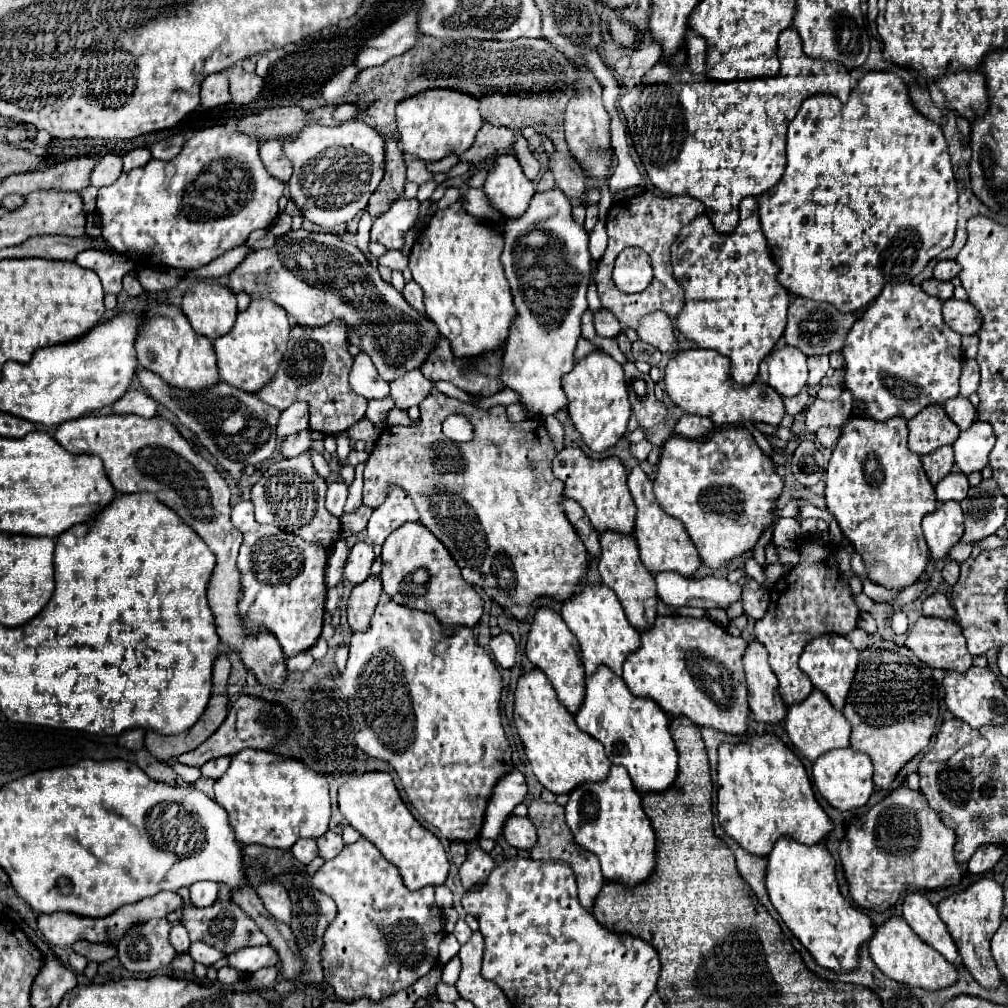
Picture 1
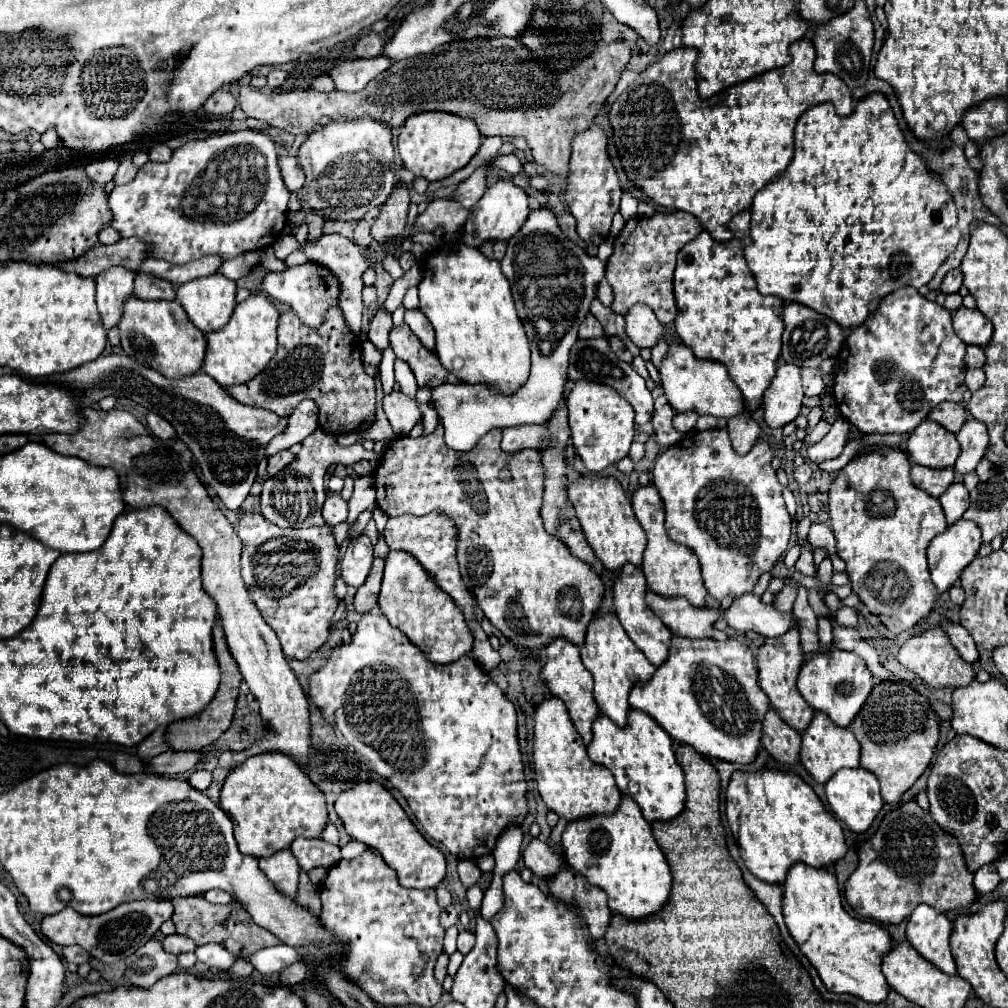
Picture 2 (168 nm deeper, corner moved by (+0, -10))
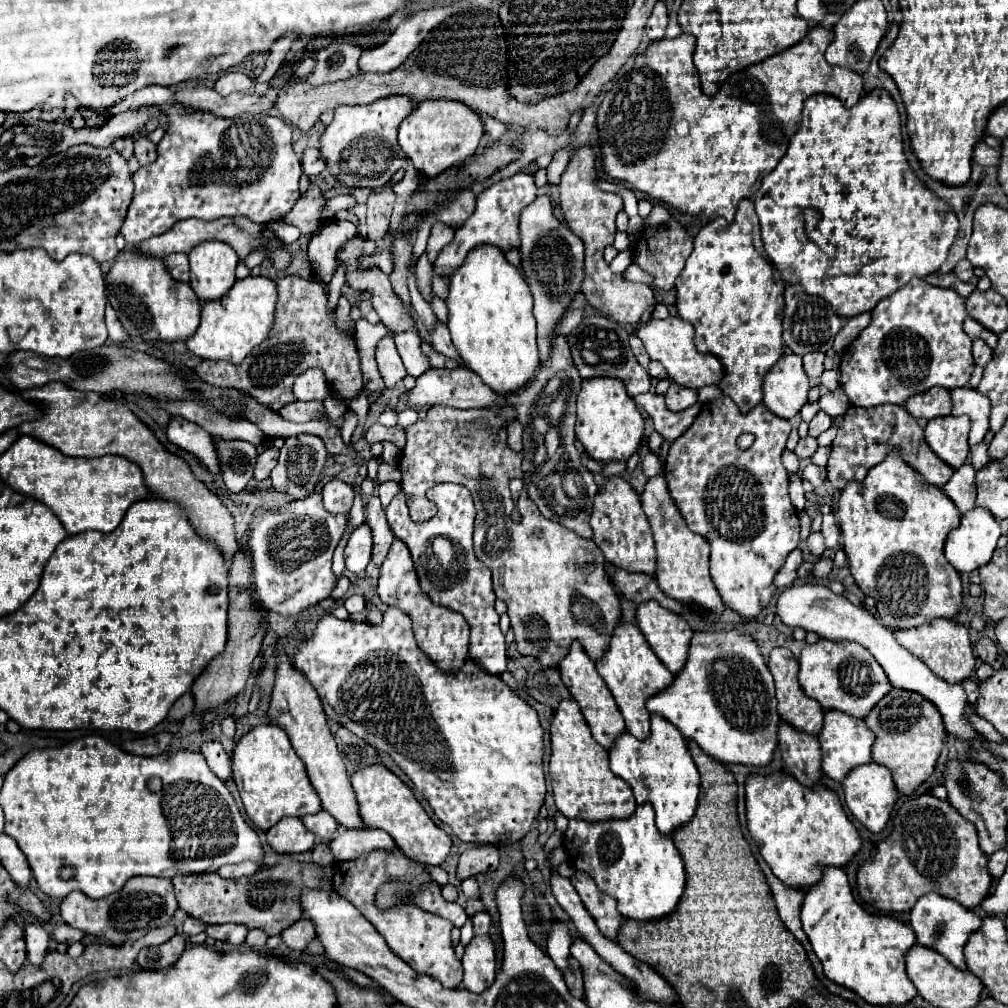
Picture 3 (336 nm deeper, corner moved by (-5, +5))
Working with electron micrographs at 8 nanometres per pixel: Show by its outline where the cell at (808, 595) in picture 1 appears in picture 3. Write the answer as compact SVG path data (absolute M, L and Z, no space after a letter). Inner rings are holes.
M776 647L770 653L768 669L776 681L778 713L800 731L818 735L824 711L816 699L810 699L798 683L798 661L790 649Z

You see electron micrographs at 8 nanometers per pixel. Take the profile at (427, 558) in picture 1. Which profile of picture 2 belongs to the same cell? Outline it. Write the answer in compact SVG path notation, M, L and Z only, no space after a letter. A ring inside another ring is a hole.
M389 552L385 558L385 576L379 592L379 608L433 664L451 664L471 652L473 636L455 602L439 592L439 586L415 564L409 552Z

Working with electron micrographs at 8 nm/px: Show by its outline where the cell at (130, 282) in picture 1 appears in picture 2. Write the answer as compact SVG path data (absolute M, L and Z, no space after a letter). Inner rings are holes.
M153 274L135 276L135 294L145 300L175 300L175 286Z

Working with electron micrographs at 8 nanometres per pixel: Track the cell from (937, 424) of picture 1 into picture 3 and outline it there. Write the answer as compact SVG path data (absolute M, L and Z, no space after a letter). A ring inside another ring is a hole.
M934 417L924 429L926 443L930 449L948 465L958 469L968 457L968 417Z

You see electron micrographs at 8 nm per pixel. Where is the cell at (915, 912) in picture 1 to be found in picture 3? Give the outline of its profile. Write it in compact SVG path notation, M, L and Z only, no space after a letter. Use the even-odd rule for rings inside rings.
M928 893L928 895L920 897L920 901L910 911L910 927L916 933L916 941L924 947L938 951L958 969L966 969L962 947L968 941L968 935L980 927L980 921L982 919L974 911L964 909L960 903L956 903L948 897L940 897L938 893Z

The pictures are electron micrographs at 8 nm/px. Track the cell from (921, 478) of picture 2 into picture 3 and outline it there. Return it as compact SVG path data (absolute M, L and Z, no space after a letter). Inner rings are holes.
M880 405L872 409L858 409L850 407L844 413L844 419L838 427L836 441L832 443L832 453L826 465L828 479L834 489L844 489L846 481L862 481L872 465L878 465L890 449L900 447L904 461L908 461L910 467L914 467L928 483L942 487L954 473L954 469L944 463L936 453L928 447L928 443L922 437L922 429L916 427L916 419L900 405Z

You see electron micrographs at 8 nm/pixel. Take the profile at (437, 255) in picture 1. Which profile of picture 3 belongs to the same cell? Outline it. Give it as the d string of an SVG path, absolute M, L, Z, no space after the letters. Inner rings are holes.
M480 245L446 281L448 329L462 363L498 393L514 393L524 387L538 369L538 347L532 295L520 271L494 245Z

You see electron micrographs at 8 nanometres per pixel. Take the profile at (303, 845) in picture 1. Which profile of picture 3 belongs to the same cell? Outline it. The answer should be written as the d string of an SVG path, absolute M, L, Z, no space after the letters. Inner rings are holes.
M326 811L302 817L302 823L304 823L306 829L310 829L310 833L320 837L322 841L330 841L336 835L336 829L338 829L336 819L330 813L326 813Z

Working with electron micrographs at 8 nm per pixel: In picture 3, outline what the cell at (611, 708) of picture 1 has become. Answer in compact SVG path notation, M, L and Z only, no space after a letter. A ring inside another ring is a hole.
M650 715L650 735L646 737L646 741L638 741L630 733L624 733L624 735L618 735L618 739L614 741L614 745L608 753L610 753L610 769L632 787L636 803L650 803L654 807L656 827L660 829L660 833L670 835L676 827L684 825L684 821L686 823L690 821L690 817L694 815L694 809L696 809L700 777L698 777L698 769L690 757L690 751L686 747L686 739L680 735L680 731L674 729L674 725L670 721Z

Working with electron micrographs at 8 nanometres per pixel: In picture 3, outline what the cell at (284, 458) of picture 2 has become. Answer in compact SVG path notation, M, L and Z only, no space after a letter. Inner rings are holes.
M268 447L260 457L258 463L254 467L254 479L266 479L270 475L270 471L276 467L278 461L278 449L276 447Z

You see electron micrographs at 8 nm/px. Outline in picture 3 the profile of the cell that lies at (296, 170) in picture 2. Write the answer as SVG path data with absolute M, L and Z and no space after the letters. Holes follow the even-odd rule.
M308 147L302 155L302 171L312 177L312 175L320 175L324 171L324 159L320 155L318 149L314 147Z

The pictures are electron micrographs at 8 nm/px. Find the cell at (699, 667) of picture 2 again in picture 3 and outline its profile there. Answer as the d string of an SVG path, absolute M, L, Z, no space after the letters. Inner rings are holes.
M736 629L722 631L694 631L690 641L688 659L682 671L674 675L674 681L668 689L654 693L646 701L646 709L650 713L658 713L668 719L686 739L696 741L708 755L722 763L746 763L746 765L768 765L772 761L772 753L778 745L776 729L780 715L776 711L774 697L774 679L764 663L764 657L758 649L758 643L748 635Z

